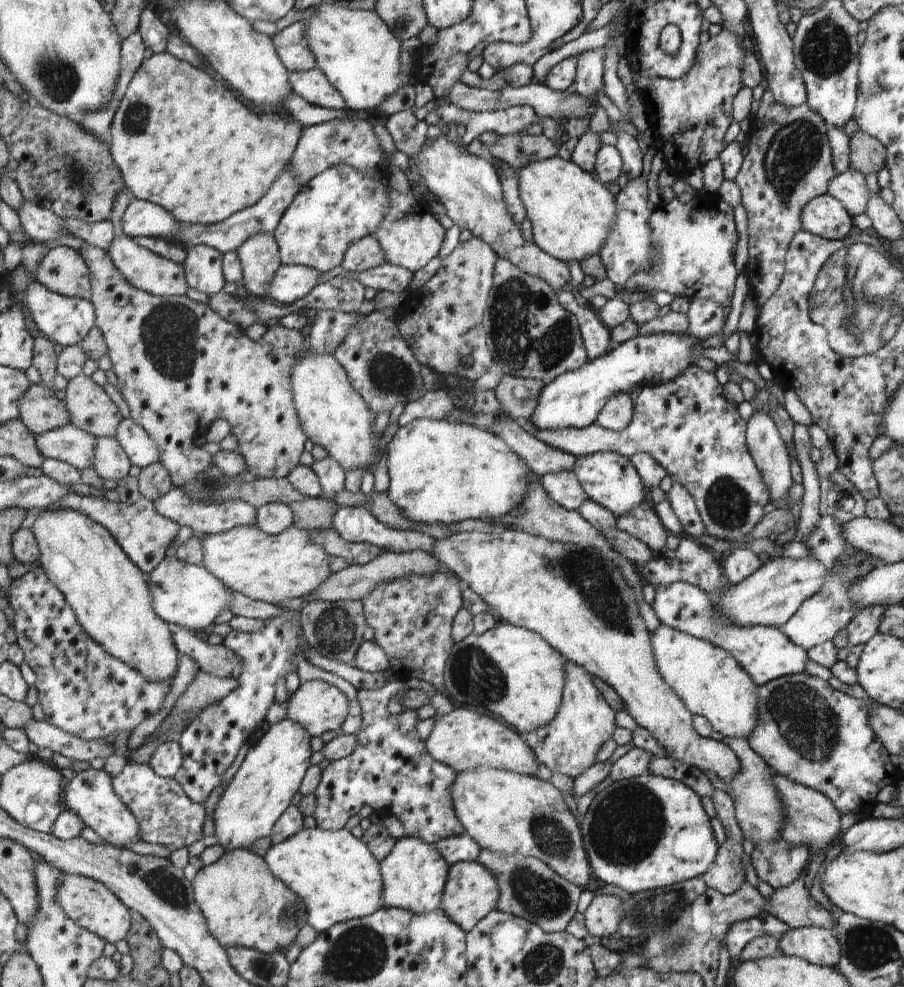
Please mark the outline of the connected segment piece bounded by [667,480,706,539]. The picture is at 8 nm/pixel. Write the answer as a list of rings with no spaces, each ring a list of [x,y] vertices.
[[[672,480],[672,488],[667,494],[669,495],[668,500],[670,500],[674,515],[680,520],[683,531],[697,539],[704,536],[706,528],[704,528],[701,517],[698,515],[697,507],[692,496],[688,494],[688,490],[683,488],[680,482]]]

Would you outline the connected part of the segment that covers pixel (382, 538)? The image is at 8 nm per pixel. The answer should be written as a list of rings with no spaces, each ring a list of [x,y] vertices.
[[[339,507],[332,516],[332,526],[346,541],[365,542],[391,553],[412,550],[432,552],[436,539],[416,531],[400,531],[382,524],[366,508]]]

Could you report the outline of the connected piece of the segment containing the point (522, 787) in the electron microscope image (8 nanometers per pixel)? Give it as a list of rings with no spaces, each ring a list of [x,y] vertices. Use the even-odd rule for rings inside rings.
[[[476,767],[457,775],[452,797],[465,833],[481,849],[506,855],[536,857],[568,882],[584,888],[590,880],[582,834],[564,798],[550,780],[514,774],[514,771]]]

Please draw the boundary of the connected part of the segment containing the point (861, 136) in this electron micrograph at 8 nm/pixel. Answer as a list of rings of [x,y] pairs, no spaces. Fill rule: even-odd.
[[[858,130],[850,142],[850,167],[857,169],[864,175],[876,174],[884,168],[886,160],[886,148],[876,138],[869,136],[868,133]]]

